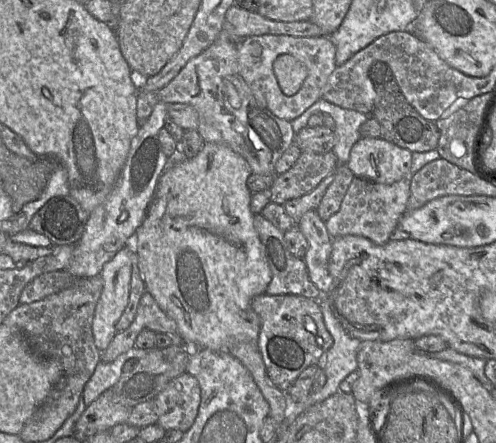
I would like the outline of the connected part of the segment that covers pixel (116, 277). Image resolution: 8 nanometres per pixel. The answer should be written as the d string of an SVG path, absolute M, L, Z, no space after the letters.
M127 245L104 264L99 274L103 289L96 305L92 332L95 346L101 352L107 349L118 332L116 325L129 301L134 262L133 247Z

